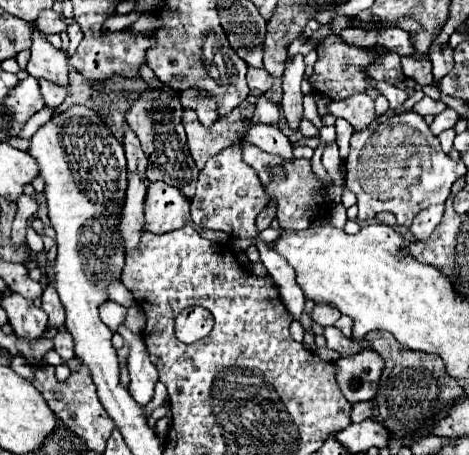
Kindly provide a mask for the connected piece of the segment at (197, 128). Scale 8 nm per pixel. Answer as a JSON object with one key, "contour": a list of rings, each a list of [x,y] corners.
{"contour":[[[243,101],[237,109],[219,117],[211,127],[203,127],[197,121],[197,113],[193,109],[183,111],[183,125],[187,133],[187,145],[195,159],[197,169],[203,169],[207,159],[227,147],[231,141],[243,139],[245,129],[249,127],[253,107],[251,103]]]}

